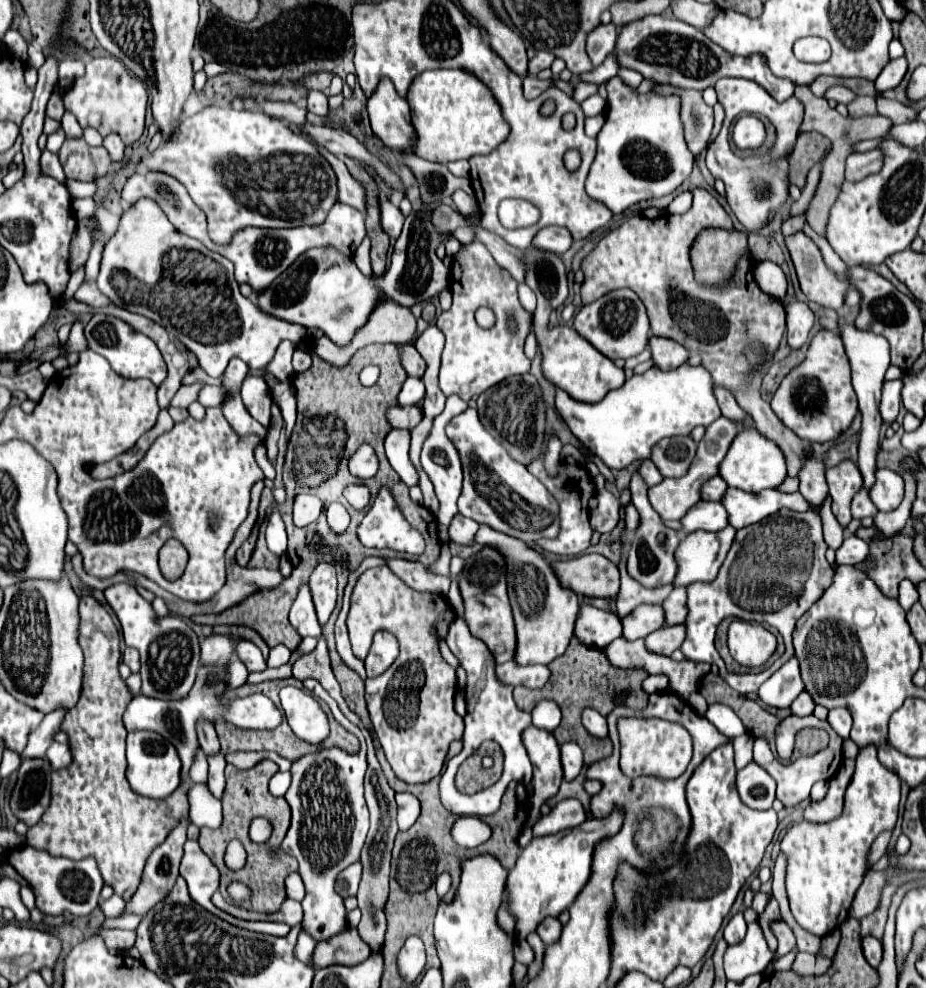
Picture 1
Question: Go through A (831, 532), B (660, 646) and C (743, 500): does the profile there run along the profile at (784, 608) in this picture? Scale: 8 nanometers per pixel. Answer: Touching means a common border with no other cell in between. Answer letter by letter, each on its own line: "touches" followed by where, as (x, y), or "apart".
A: touches (822, 528)
B: touches (685, 635)
C: touches (774, 514)

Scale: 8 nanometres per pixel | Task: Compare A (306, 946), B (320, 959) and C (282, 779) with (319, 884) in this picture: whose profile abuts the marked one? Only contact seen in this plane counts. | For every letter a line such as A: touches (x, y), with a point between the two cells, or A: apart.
A: touches (310, 934)
B: touches (332, 935)
C: touches (289, 784)

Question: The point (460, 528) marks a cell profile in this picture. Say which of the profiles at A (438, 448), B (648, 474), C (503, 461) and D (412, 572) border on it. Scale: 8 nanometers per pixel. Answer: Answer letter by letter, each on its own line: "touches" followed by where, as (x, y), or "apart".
A: touches (451, 520)
B: apart
C: touches (470, 518)
D: apart

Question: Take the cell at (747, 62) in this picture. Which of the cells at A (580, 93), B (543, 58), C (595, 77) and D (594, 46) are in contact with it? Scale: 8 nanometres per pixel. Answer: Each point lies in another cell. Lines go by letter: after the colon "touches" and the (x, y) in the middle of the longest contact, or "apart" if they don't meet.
A: apart
B: apart
C: touches (616, 60)
D: touches (615, 40)

